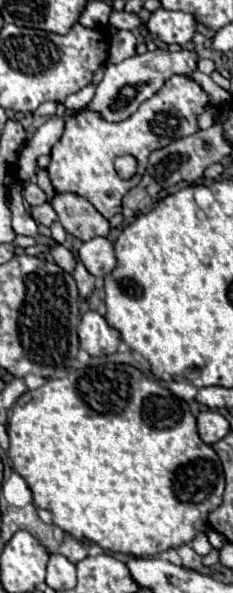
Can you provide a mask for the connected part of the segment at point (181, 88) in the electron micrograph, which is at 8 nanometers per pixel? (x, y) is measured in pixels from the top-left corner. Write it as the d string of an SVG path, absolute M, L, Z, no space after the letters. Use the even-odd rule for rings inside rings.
M172 76L150 100L146 100L130 118L122 122L106 122L90 108L80 110L66 122L62 138L50 152L52 160L48 174L54 190L58 194L72 192L86 198L106 220L110 220L114 214L122 212L122 196L140 182L150 152L194 134L198 130L198 116L204 112L208 102L208 94L198 82L188 76ZM126 154L138 160L138 172L130 180L124 180L114 170L114 158Z

